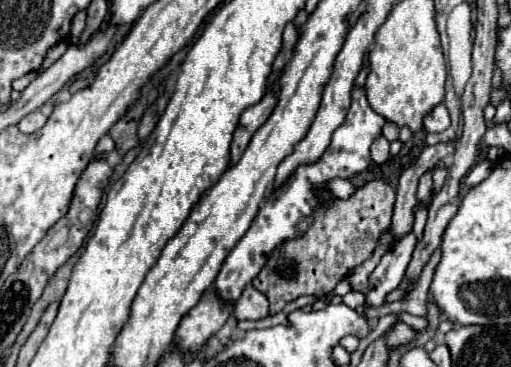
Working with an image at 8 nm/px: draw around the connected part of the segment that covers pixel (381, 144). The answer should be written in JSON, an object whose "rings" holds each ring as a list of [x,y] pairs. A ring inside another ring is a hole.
{"rings":[[[378,136],[370,148],[372,152],[372,160],[376,164],[384,164],[390,158],[390,142],[384,136]]]}

